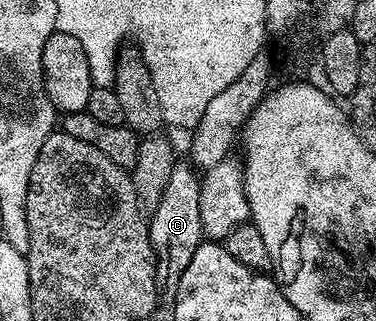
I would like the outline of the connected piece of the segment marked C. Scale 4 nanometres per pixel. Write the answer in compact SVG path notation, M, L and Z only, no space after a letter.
M175 165L165 185L165 192L161 195L161 202L149 214L151 247L155 253L155 280L159 301L163 304L174 303L177 284L181 284L181 276L185 276L185 268L189 268L193 252L197 252L200 242L205 238L201 228L200 181L200 175L190 165Z

